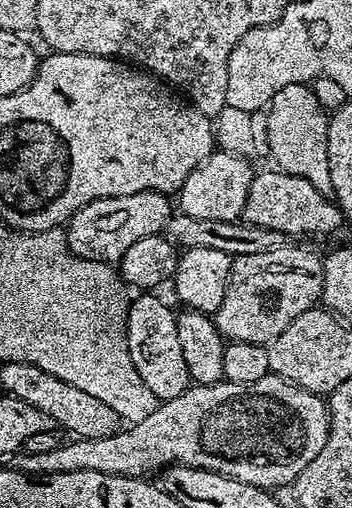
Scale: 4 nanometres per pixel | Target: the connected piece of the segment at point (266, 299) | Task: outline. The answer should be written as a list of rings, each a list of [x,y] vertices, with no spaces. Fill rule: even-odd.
[[[285,246],[262,254],[237,256],[232,261],[222,306],[214,313],[216,328],[225,341],[271,344],[298,314],[310,310],[324,290],[324,261],[304,248]]]

